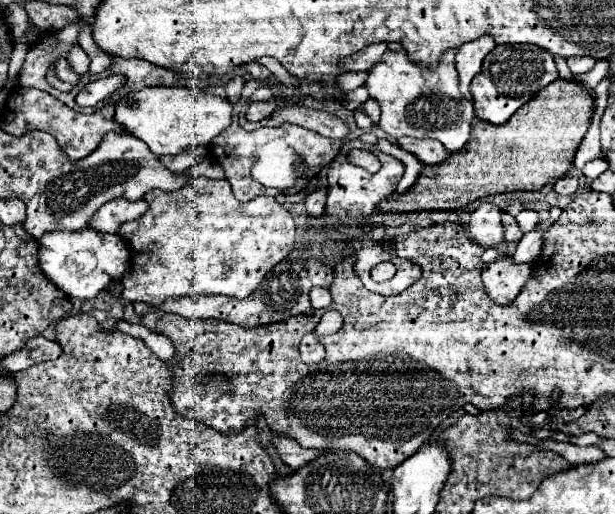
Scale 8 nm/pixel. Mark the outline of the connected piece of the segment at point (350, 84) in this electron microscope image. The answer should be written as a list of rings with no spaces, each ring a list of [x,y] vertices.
[[[357,71],[357,73],[345,73],[345,75],[341,75],[339,79],[337,79],[337,83],[339,83],[339,87],[343,89],[343,91],[353,91],[355,87],[359,87],[359,85],[363,85],[365,81],[367,81],[367,71]]]

